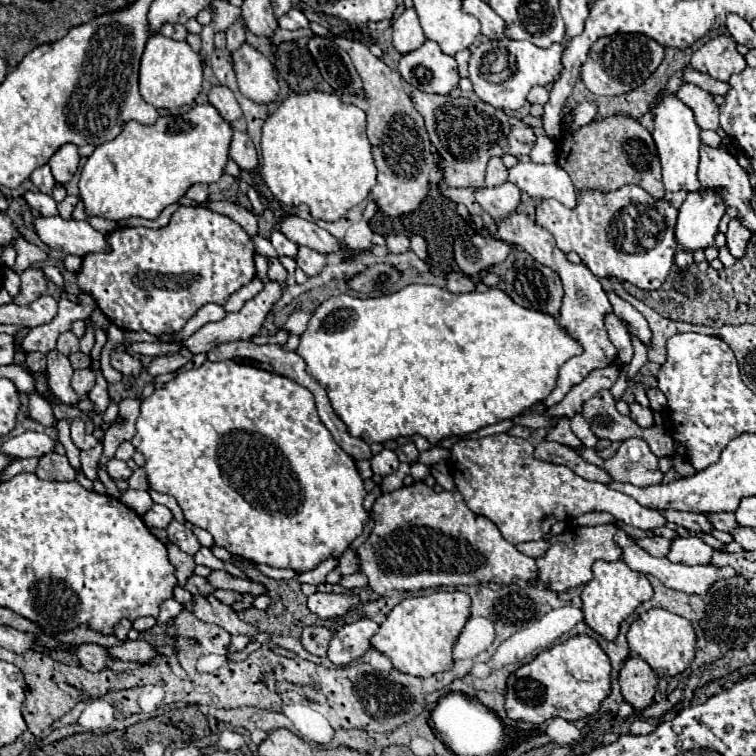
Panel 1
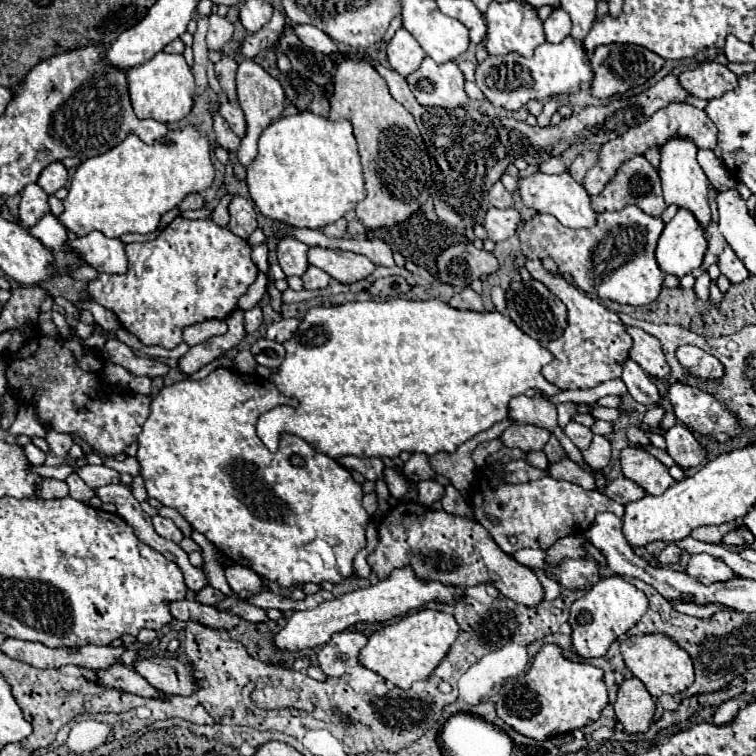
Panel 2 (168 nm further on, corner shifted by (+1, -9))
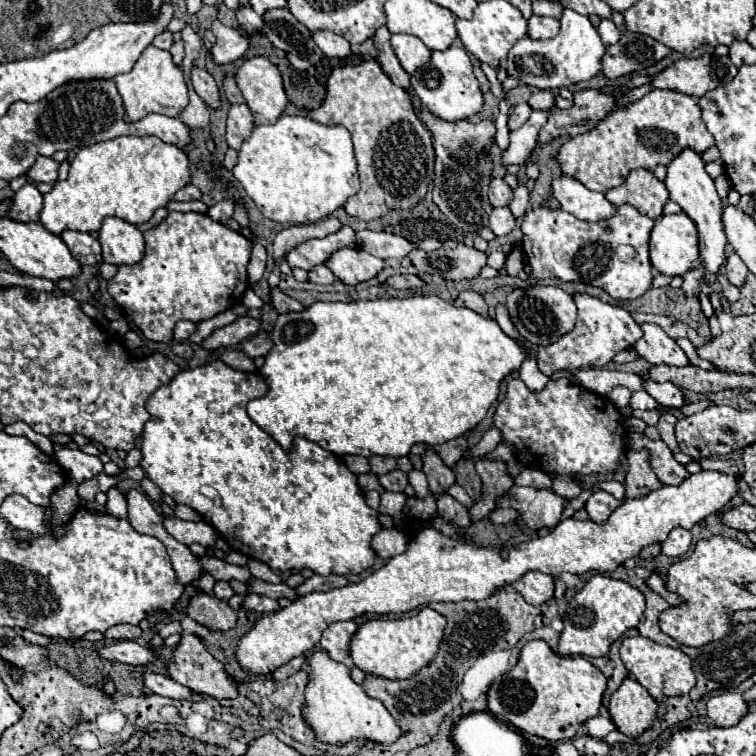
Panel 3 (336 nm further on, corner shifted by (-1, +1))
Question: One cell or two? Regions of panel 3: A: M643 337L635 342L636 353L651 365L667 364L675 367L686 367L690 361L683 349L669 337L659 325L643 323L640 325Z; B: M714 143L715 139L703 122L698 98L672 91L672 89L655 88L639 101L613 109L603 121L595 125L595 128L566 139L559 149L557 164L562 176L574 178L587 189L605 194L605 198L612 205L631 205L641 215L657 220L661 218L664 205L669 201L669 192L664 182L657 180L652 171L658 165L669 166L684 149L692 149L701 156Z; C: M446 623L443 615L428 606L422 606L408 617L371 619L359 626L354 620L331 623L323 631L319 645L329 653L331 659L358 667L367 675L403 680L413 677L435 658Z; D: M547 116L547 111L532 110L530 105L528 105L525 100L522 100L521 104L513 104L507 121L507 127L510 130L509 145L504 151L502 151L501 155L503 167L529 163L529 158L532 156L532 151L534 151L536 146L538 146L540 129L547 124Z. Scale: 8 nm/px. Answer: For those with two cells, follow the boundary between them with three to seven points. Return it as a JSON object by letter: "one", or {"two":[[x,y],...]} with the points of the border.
{"A":"one","B":{"two":[[651,172],[645,168],[636,168],[620,184],[603,193]]},"C":{"two":[[358,626],[350,638],[348,649],[352,665]]},"D":{"two":[[533,110],[522,125],[510,131]]}}

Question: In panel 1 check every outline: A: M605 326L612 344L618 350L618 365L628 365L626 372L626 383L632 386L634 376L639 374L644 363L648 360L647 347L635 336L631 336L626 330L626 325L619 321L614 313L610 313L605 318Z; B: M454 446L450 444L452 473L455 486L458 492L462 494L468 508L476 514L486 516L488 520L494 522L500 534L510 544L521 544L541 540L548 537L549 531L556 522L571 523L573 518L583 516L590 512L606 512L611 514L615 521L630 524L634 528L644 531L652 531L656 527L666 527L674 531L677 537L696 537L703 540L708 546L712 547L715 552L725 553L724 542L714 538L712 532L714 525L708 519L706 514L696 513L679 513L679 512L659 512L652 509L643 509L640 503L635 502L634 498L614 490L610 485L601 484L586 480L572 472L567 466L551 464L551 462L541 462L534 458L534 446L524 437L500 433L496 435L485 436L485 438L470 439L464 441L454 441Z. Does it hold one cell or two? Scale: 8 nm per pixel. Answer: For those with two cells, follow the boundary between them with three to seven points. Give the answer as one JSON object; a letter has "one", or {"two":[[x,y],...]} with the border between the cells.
{"A":{"two":[[631,336],[630,341],[633,347],[633,355],[629,364]]},"B":{"two":[[663,512],[670,521],[683,525],[688,529],[708,533]]}}

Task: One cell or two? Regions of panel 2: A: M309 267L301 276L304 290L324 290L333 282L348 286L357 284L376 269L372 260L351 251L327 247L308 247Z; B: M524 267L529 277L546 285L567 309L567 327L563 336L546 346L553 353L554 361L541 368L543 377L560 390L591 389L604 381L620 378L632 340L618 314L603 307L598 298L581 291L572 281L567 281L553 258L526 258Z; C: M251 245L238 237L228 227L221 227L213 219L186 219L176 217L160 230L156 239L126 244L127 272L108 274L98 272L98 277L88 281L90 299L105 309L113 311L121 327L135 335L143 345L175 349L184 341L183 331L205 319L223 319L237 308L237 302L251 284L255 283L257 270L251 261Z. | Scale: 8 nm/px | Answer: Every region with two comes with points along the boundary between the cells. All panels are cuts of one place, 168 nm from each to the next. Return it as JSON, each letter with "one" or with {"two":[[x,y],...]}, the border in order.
{"A":{"two":[[310,264],[322,269],[333,281]]},"B":"one","C":"one"}

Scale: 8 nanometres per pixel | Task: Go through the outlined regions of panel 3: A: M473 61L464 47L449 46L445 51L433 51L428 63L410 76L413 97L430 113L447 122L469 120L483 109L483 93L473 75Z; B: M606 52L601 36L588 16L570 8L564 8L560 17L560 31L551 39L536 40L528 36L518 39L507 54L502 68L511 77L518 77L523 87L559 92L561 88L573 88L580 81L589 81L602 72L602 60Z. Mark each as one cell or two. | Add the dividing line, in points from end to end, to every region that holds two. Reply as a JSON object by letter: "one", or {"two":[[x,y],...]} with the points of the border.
{"A":"one","B":"one"}

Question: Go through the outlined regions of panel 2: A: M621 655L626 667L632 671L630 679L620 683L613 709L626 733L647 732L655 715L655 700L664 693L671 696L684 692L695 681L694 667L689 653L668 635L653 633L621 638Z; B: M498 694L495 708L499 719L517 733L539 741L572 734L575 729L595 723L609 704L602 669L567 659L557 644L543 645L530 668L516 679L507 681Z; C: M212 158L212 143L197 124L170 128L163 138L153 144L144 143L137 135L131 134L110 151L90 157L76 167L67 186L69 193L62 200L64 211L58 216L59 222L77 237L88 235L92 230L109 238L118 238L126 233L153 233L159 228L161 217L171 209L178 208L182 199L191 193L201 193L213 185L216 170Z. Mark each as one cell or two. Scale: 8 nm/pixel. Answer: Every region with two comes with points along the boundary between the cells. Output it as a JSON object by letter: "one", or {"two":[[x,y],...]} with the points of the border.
{"A":{"two":[[633,676],[636,676],[644,684],[645,689],[654,697]]},"B":"one","C":"one"}

